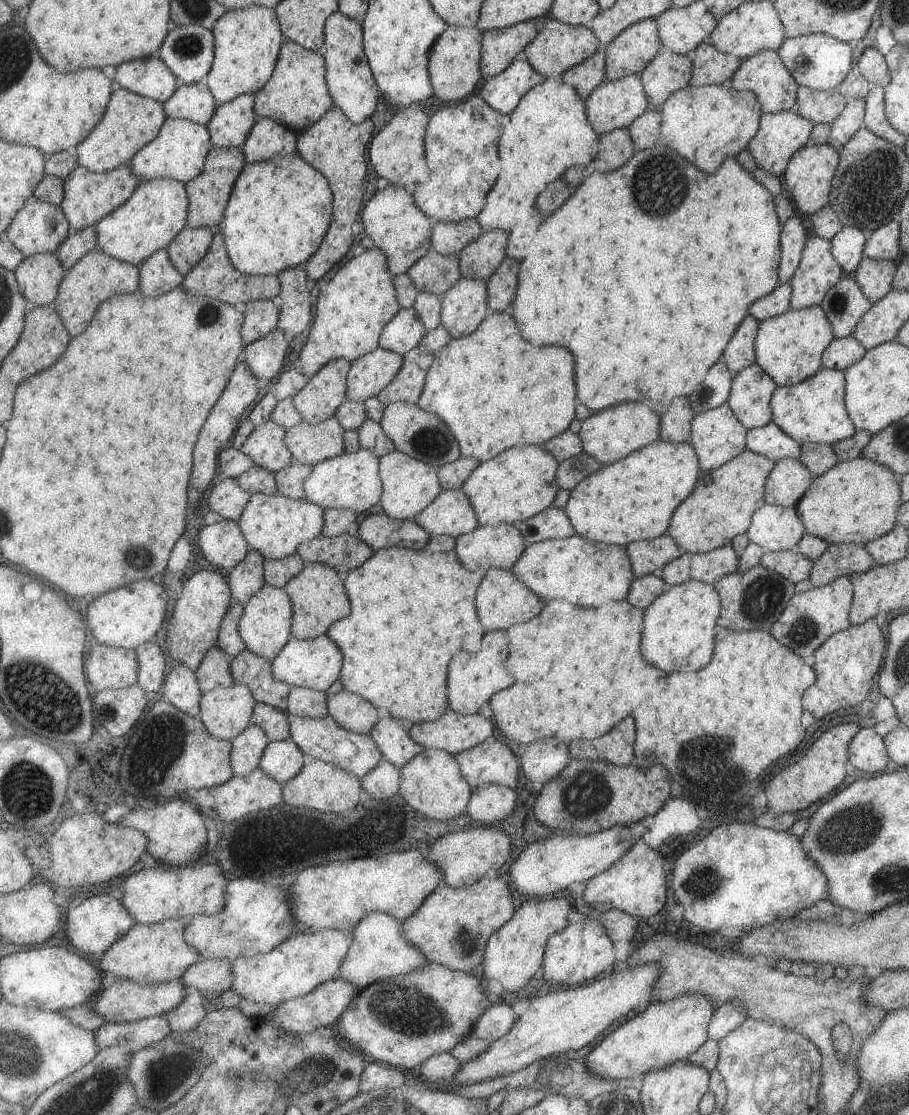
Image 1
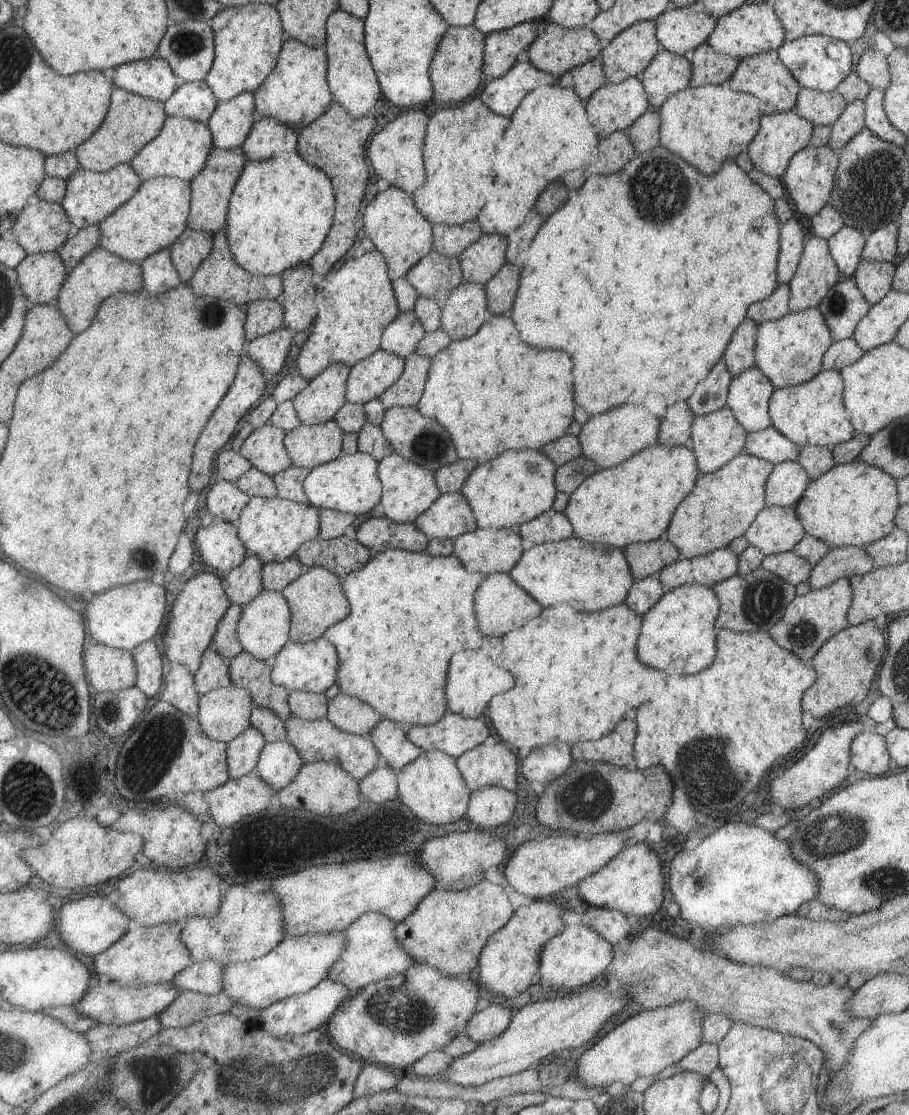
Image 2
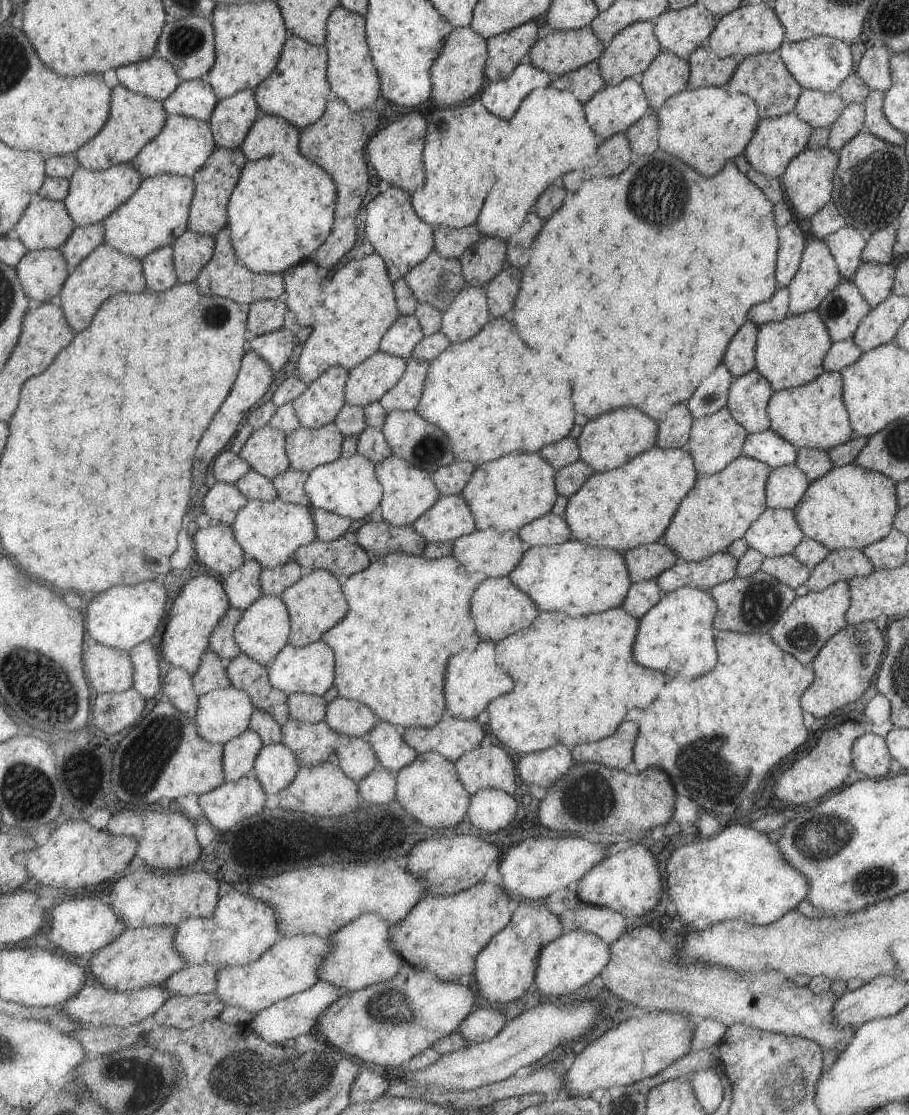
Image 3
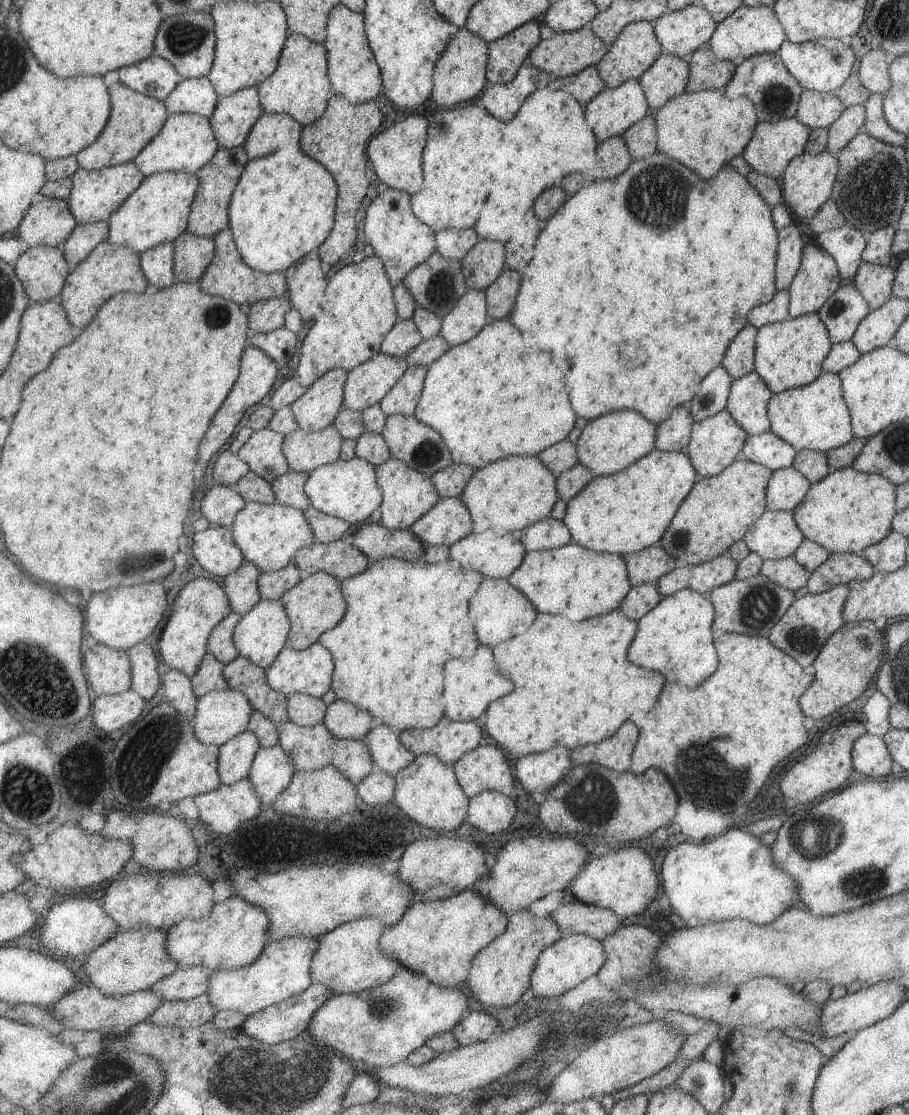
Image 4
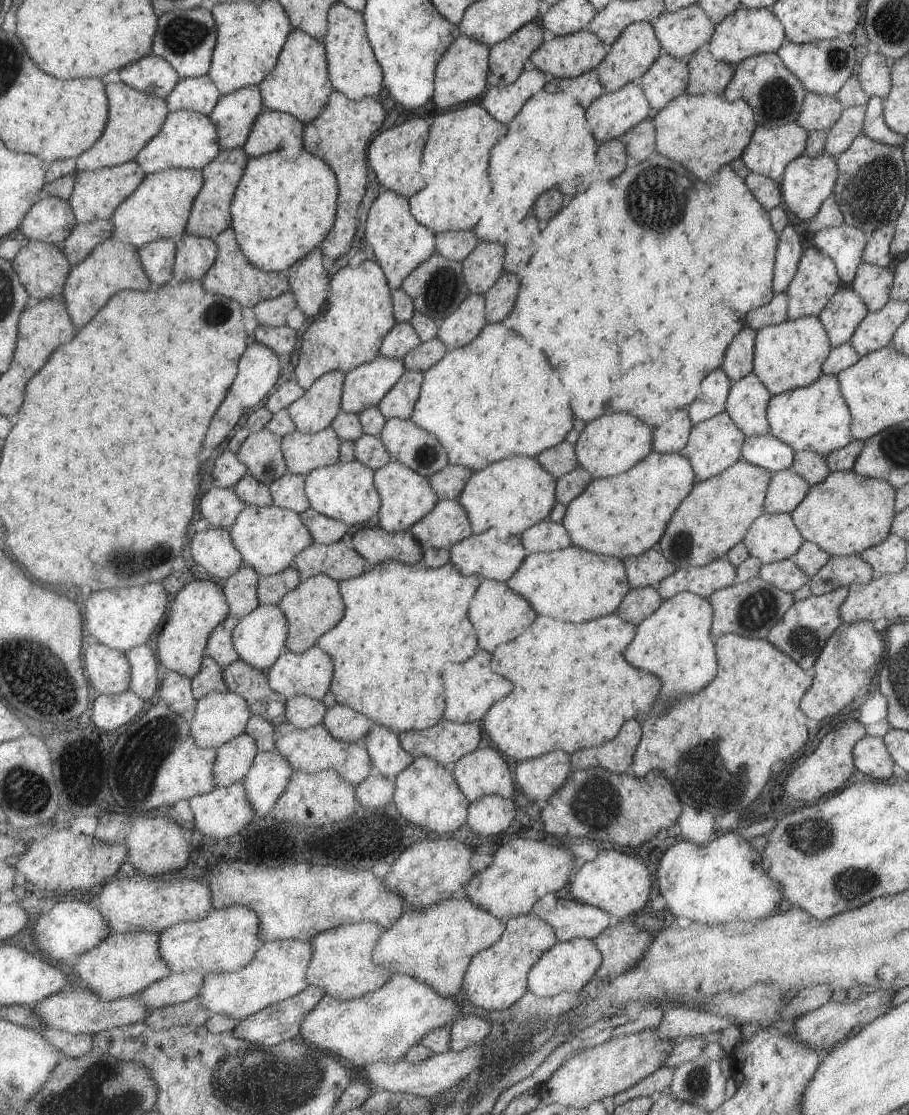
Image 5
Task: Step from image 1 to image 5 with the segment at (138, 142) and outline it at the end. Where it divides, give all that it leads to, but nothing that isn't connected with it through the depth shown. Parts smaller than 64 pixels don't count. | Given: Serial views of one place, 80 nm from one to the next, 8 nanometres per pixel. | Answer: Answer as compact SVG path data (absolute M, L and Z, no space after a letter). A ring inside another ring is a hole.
M121 80L107 84L106 90L110 102L109 126L93 148L76 158L81 171L96 171L135 161L141 149L161 132L171 113L165 97L141 92Z

